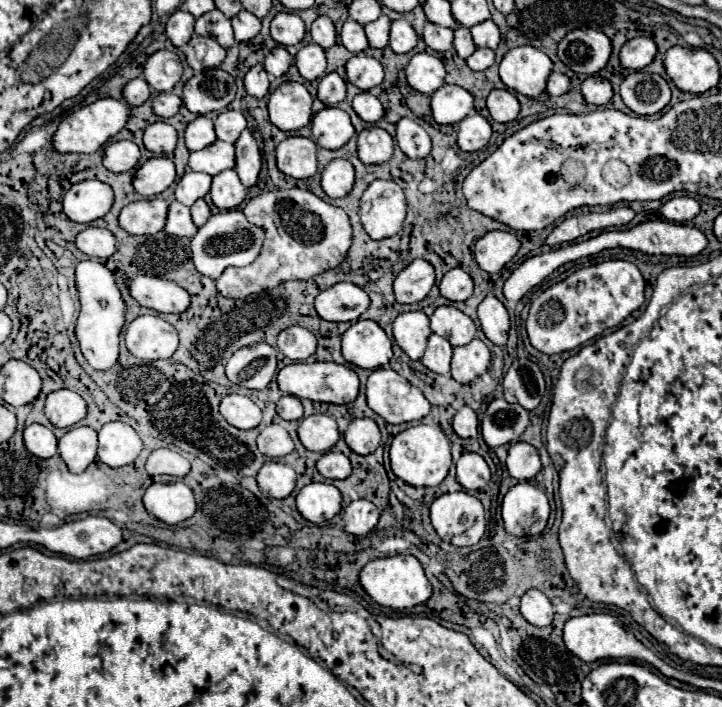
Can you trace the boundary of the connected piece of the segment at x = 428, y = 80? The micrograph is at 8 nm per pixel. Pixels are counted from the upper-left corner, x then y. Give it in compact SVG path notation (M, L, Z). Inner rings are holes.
M426 52L412 56L412 60L408 62L408 66L404 70L406 70L408 84L414 90L428 94L428 96L434 94L444 84L444 76L446 76L442 60L432 54L426 54Z

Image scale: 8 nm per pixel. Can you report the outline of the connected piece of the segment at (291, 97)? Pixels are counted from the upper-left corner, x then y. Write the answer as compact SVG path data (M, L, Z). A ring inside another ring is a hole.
M282 82L268 100L270 122L284 132L306 126L312 118L312 96L304 84Z

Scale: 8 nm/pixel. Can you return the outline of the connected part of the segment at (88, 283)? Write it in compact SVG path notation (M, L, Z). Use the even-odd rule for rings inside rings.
M96 260L76 264L76 290L80 298L80 316L76 322L76 338L86 362L96 370L108 370L118 360L118 338L124 324L124 302L116 288L114 274Z

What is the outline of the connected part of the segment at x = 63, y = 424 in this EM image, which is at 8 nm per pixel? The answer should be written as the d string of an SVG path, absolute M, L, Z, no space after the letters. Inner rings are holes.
M56 390L46 396L44 412L56 428L70 428L86 416L86 402L72 390Z

